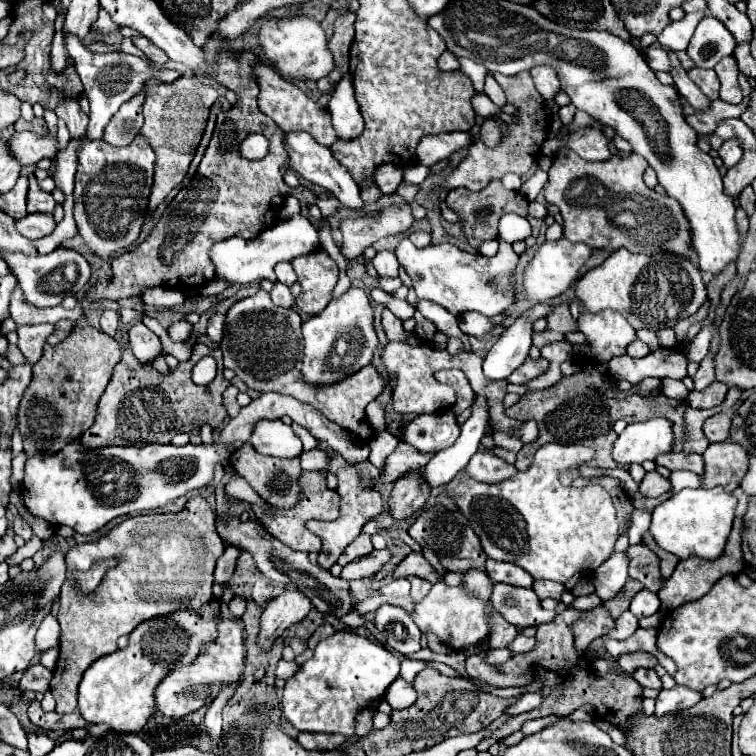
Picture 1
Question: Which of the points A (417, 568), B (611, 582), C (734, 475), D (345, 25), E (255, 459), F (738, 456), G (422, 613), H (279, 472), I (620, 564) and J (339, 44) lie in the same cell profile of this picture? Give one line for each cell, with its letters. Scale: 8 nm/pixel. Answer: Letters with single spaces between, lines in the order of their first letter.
A
B I
C F
D J
E H
G

